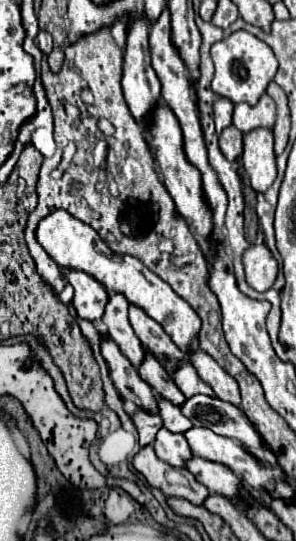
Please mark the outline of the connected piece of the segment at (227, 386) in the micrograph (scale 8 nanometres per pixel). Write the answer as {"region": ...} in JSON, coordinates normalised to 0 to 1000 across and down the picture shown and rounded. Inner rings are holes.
{"region":[[[662,645],[642,656],[649,675],[669,682],[669,693],[723,719],[723,730],[750,741],[777,741],[791,749],[811,749],[811,723],[804,723],[804,708],[784,693],[770,693],[709,656],[696,656],[696,649]]]}

